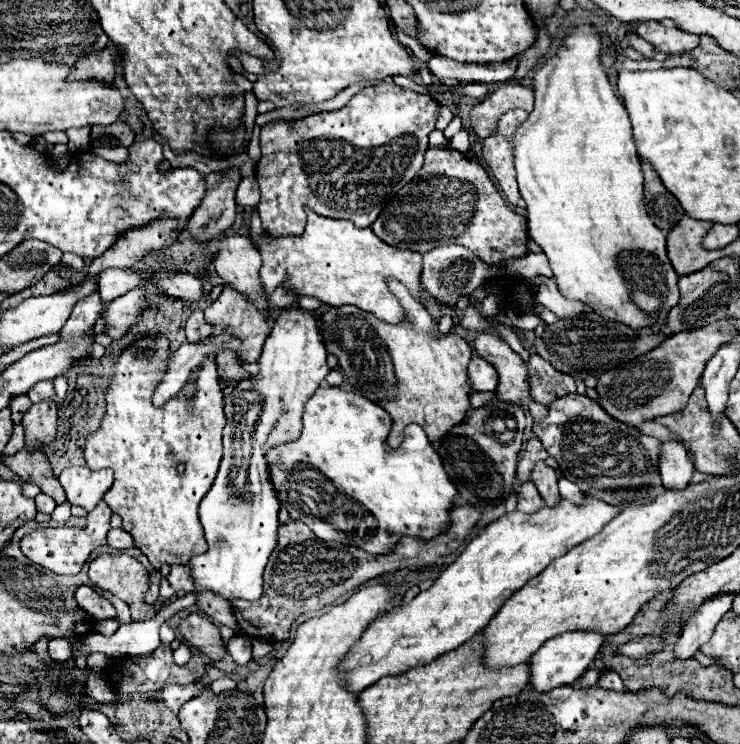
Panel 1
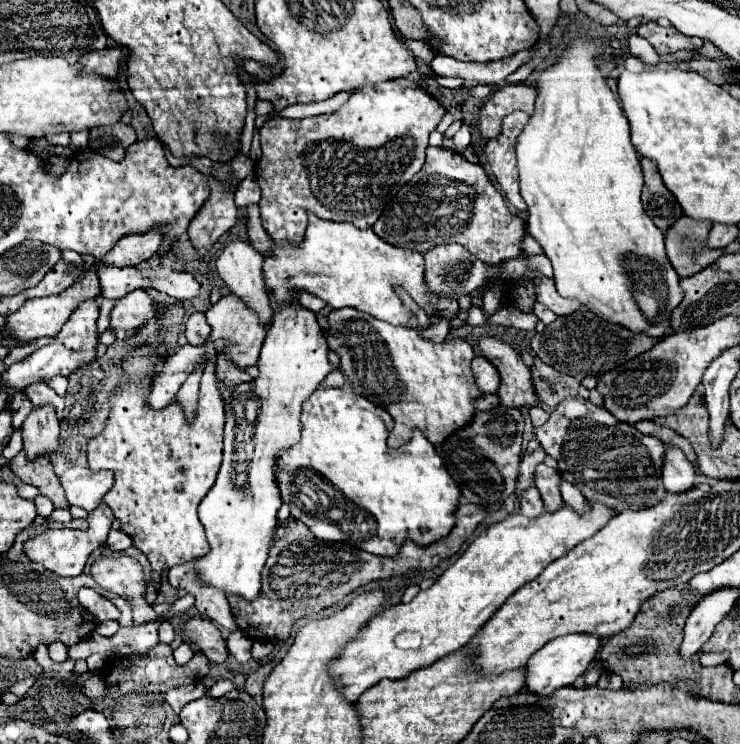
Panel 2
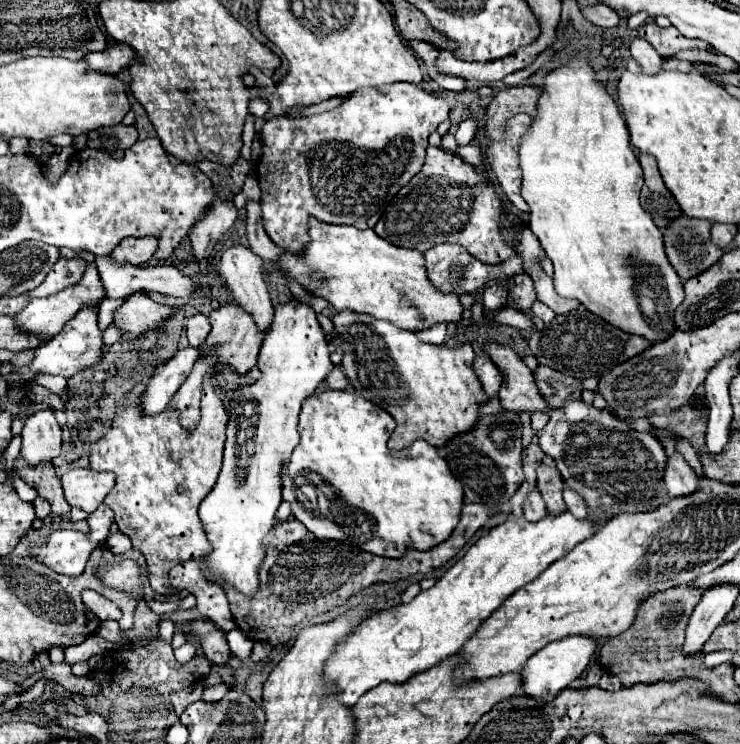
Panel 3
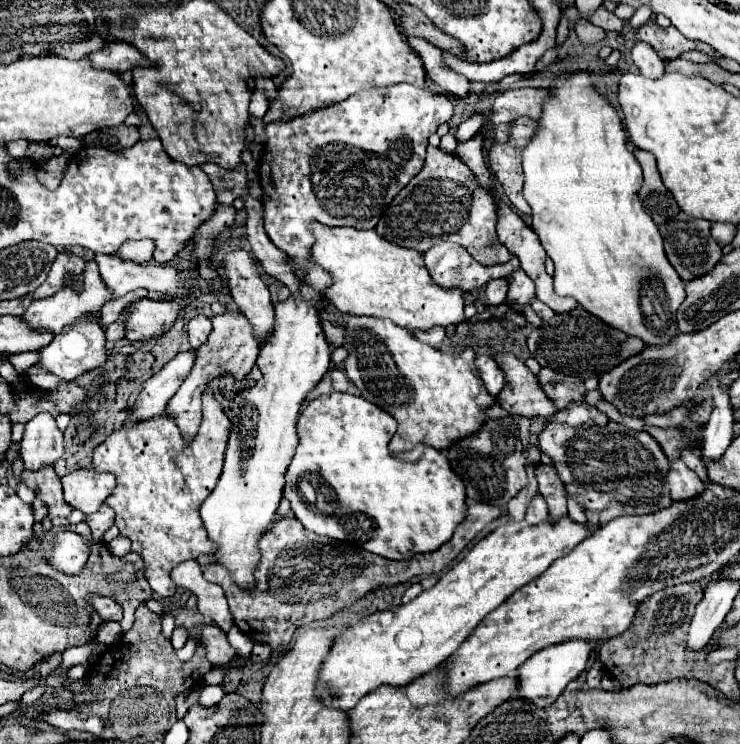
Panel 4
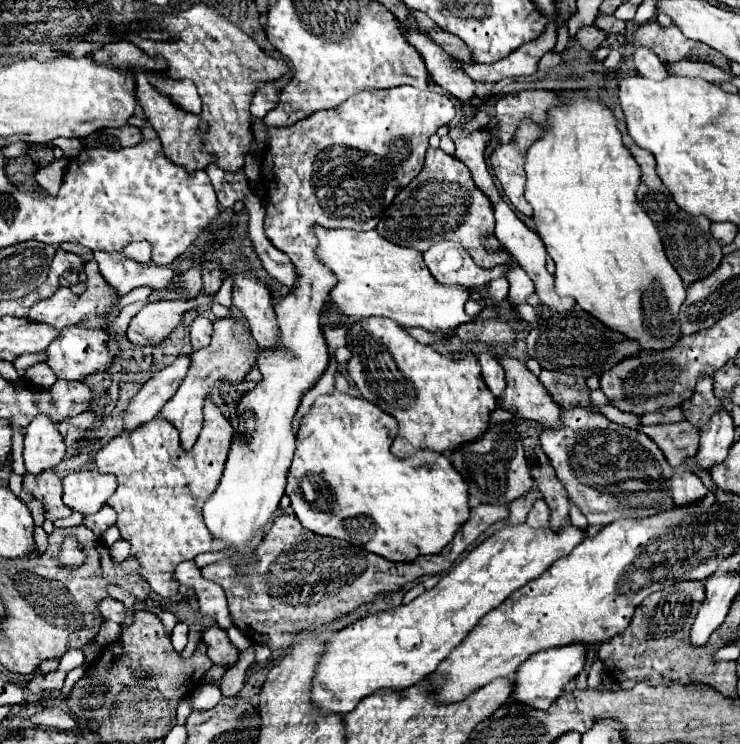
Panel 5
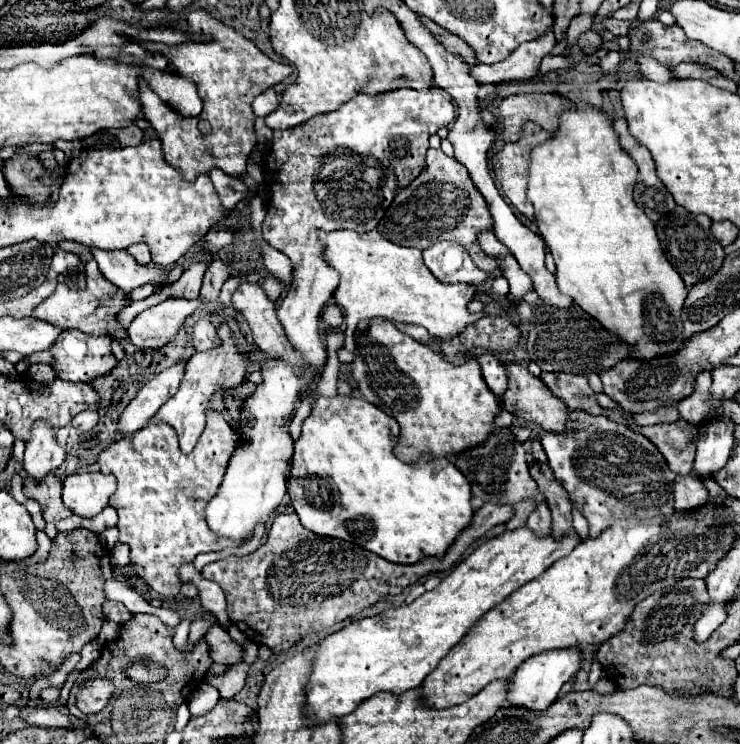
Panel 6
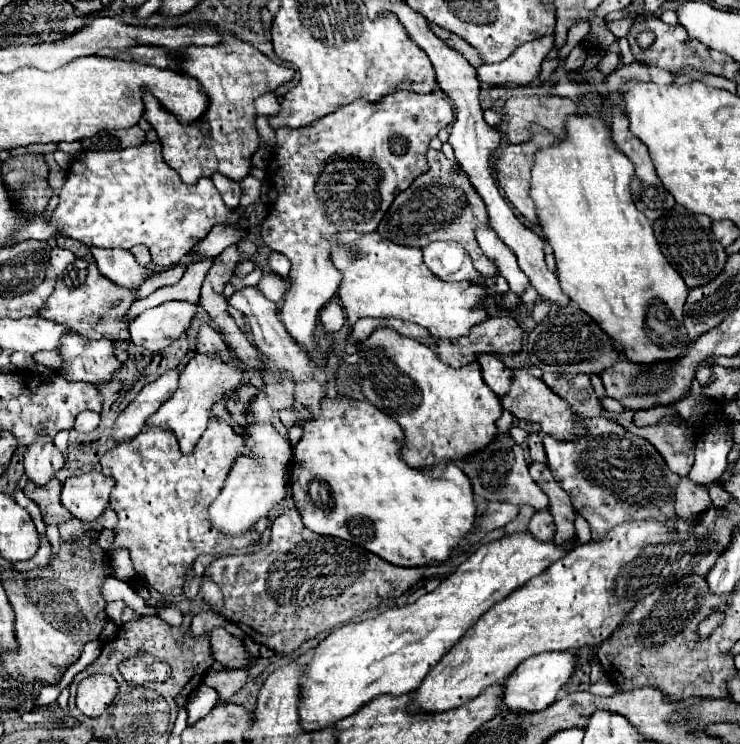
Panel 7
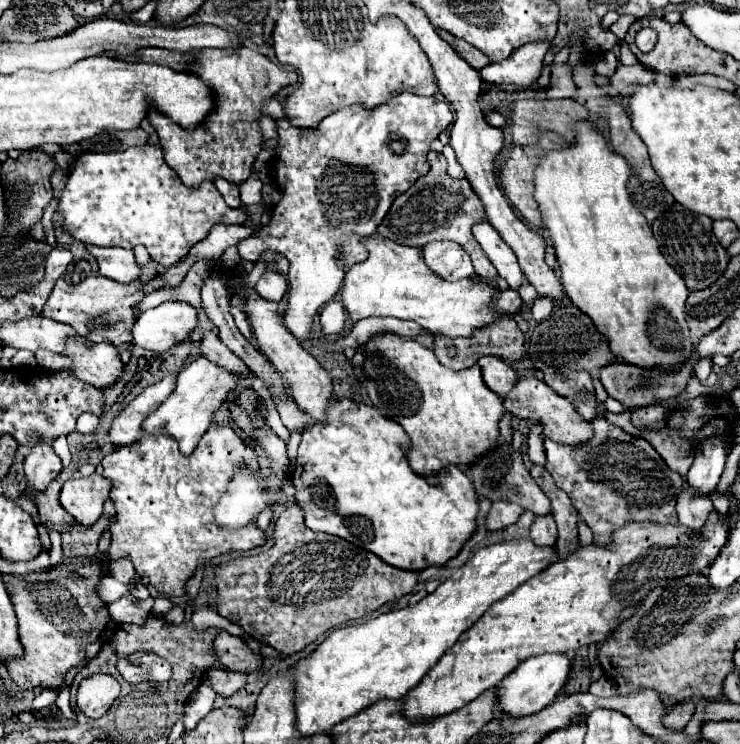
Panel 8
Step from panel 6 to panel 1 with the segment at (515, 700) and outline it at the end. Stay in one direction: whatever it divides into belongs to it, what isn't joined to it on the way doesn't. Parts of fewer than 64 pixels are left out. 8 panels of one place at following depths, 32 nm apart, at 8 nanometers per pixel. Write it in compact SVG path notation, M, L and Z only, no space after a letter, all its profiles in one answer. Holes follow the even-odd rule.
M564 632L552 640L548 640L532 658L530 658L530 676L532 676L532 688L538 692L548 692L556 686L572 684L582 676L582 672L594 662L596 654L600 652L606 636L598 632Z

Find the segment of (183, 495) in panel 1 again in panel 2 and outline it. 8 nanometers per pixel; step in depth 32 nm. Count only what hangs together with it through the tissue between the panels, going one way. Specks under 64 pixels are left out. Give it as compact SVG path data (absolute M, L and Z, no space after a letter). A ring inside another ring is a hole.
M164 342L158 346L136 346L122 360L120 384L110 396L110 416L104 430L88 442L86 452L90 468L114 470L116 486L104 496L104 502L122 522L120 530L130 534L134 546L146 554L156 584L160 584L162 568L184 564L208 552L196 510L216 480L222 462L222 432L226 422L214 362L204 364L198 410L192 420L184 416L184 408L176 400L162 410L148 408L152 380L166 362L166 354L162 354L164 348Z

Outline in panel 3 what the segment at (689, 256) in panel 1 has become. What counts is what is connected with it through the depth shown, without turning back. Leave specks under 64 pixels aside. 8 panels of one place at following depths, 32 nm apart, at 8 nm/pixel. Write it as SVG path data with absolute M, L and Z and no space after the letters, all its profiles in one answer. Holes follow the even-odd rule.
M682 216L674 220L670 226L666 226L666 256L682 280L688 280L704 272L706 268L716 264L724 254L724 250L710 246L710 240L706 240L708 232L710 222L688 216Z

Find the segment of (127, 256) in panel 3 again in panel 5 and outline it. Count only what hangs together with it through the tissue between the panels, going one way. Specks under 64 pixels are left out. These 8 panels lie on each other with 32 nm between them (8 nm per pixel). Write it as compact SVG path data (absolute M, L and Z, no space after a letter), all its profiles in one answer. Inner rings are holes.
M148 241L131 242L125 246L124 256L140 262L140 264L146 264L151 261L152 246Z

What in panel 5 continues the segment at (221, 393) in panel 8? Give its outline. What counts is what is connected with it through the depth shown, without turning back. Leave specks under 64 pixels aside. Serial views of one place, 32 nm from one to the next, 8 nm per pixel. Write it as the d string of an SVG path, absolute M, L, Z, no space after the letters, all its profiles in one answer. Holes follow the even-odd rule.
M224 316L214 320L214 334L210 340L208 348L202 348L192 354L192 366L188 370L188 376L180 384L178 392L166 402L162 408L160 416L164 416L168 422L172 422L180 430L180 440L186 450L192 448L196 442L200 428L202 428L202 406L204 406L204 396L210 394L212 386L216 380L230 380L230 382L242 382L244 376L250 372L252 364L256 362L258 350L256 342L250 336L250 328L246 326L244 318L234 318L234 316Z

